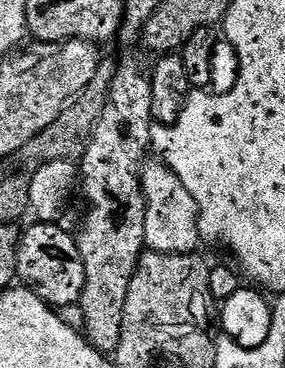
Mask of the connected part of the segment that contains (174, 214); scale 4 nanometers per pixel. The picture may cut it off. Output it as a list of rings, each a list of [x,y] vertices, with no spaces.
[[[149,160],[140,170],[140,186],[146,203],[145,246],[153,253],[196,253],[202,238],[199,231],[199,209],[182,179],[163,160]]]

